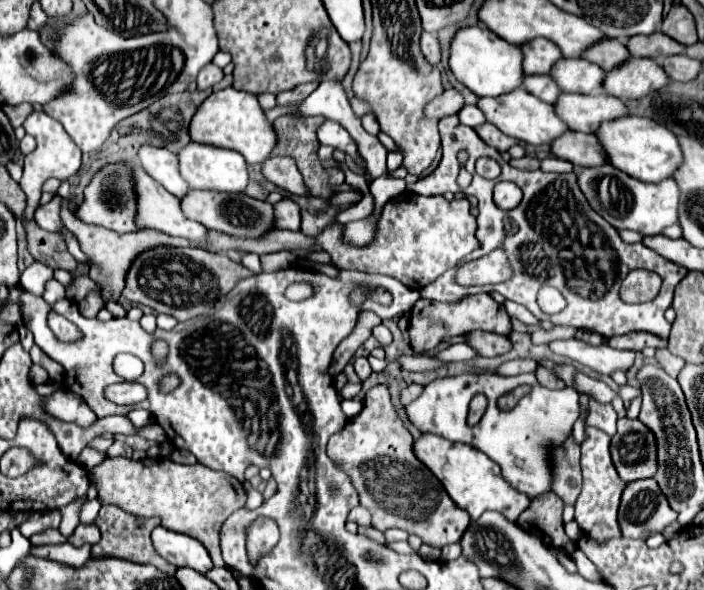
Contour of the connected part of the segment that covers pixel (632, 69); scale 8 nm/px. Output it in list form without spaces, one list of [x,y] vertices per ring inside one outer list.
[[[630,59],[630,65],[606,73],[606,91],[622,101],[648,97],[670,85],[666,71],[652,59]]]

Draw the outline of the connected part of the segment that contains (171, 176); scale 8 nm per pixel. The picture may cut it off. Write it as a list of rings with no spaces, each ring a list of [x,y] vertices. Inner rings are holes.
[[[146,145],[146,147],[140,149],[138,159],[140,159],[142,169],[150,177],[154,177],[160,185],[164,185],[164,189],[168,189],[172,195],[182,199],[190,191],[188,183],[180,175],[178,155],[174,155],[172,151],[162,149],[162,147]]]

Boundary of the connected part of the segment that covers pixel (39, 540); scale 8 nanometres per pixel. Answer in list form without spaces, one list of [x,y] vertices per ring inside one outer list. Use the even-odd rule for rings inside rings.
[[[50,529],[50,531],[42,533],[42,535],[32,535],[30,543],[32,545],[58,545],[58,543],[66,543],[66,537],[60,531]]]

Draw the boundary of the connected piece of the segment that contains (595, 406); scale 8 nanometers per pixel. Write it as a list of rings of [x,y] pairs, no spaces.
[[[590,399],[590,415],[586,419],[586,425],[592,425],[600,431],[604,431],[606,435],[614,437],[616,433],[616,411],[612,405],[600,405],[594,399]]]

